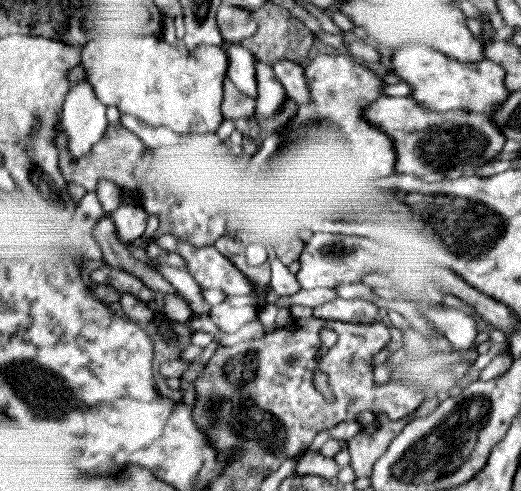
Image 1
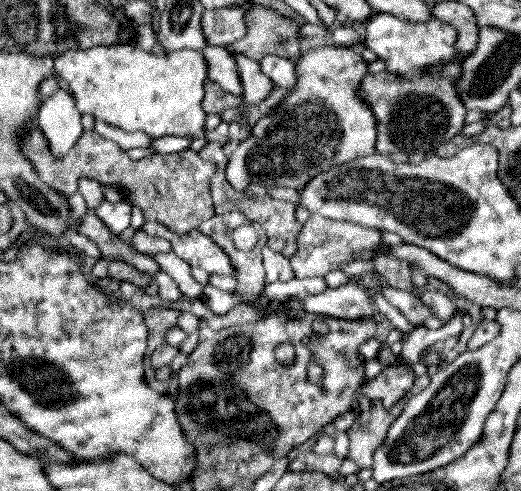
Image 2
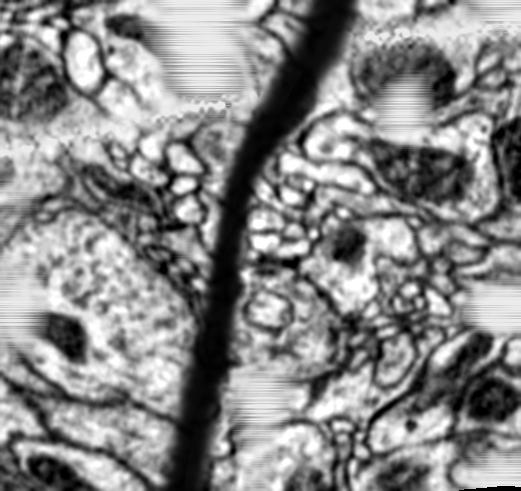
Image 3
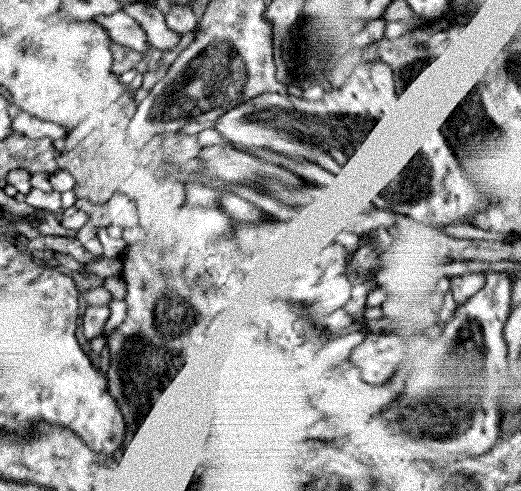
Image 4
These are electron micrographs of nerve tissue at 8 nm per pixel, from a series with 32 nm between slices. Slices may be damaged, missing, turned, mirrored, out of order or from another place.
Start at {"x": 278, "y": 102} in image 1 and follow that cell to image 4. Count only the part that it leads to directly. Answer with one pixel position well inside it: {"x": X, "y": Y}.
{"x": 160, "y": 36}

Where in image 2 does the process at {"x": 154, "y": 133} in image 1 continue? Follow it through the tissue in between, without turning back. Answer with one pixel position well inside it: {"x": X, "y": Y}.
{"x": 126, "y": 141}

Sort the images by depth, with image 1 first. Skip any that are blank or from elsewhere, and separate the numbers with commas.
1, 2, 4, 3

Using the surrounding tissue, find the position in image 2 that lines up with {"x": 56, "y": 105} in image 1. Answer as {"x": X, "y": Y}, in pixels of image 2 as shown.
{"x": 31, "y": 119}

